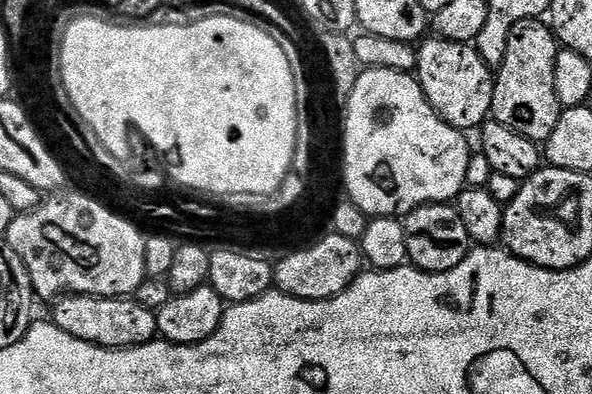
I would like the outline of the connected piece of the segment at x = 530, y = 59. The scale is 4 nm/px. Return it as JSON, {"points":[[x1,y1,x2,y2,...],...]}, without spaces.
{"points":[[544,20,520,21,511,27,507,55,503,55,503,63,496,70,493,82,492,120,538,143,549,138,563,112,555,95,555,59,558,48,559,42]]}

